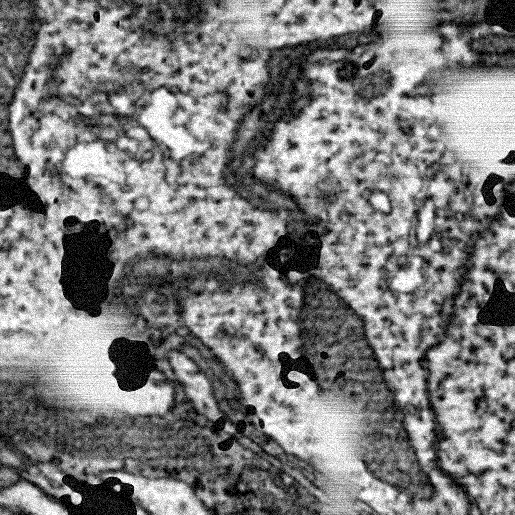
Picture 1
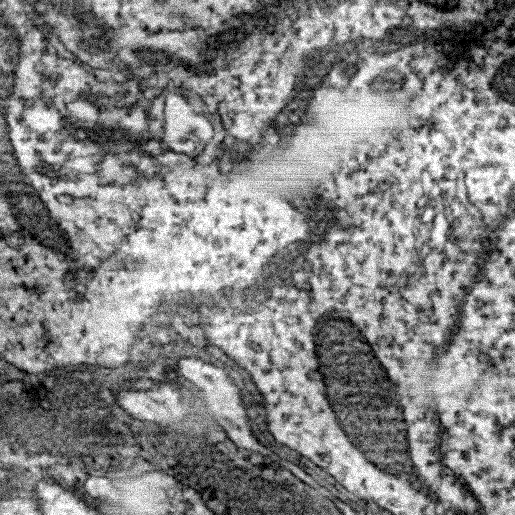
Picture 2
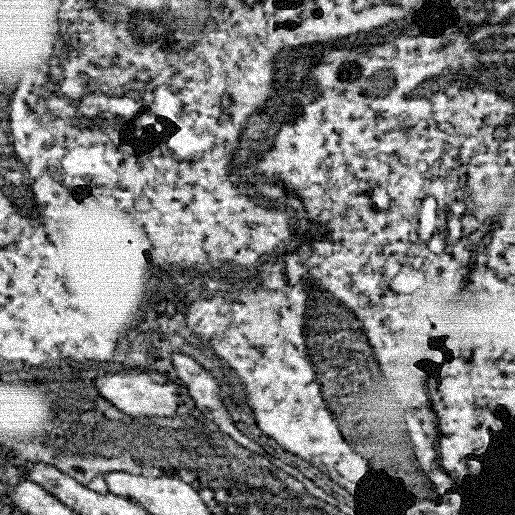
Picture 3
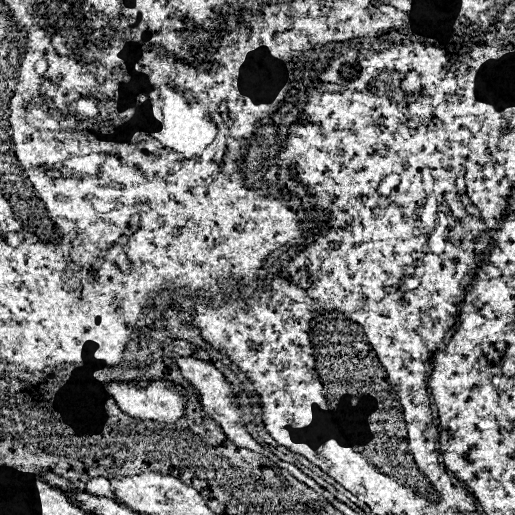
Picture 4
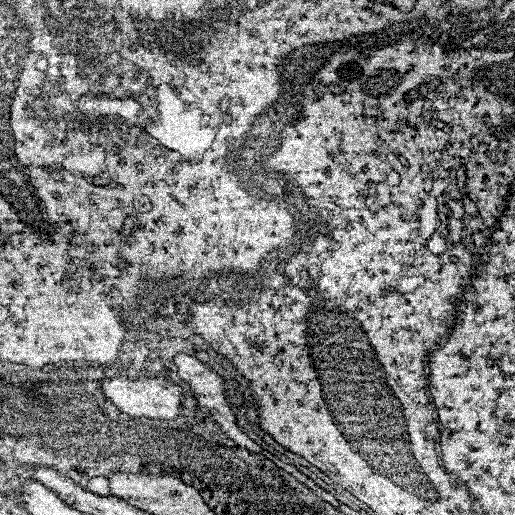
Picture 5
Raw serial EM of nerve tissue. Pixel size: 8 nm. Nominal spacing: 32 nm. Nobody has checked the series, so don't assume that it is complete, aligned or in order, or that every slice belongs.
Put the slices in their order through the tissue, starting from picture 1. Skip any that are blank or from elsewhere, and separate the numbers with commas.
1, 3, 5, 4, 2

